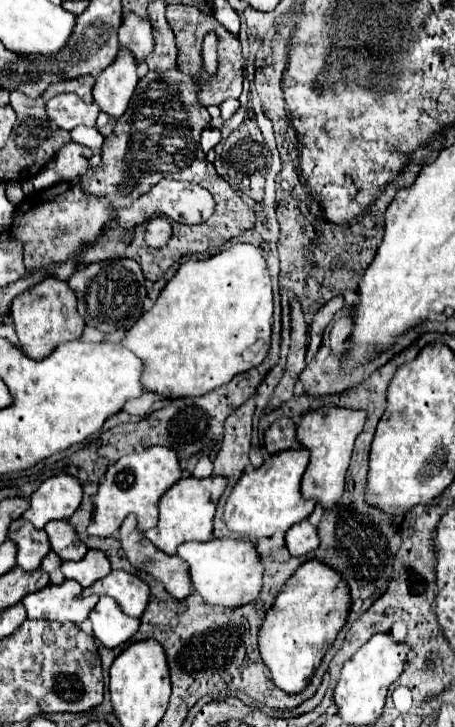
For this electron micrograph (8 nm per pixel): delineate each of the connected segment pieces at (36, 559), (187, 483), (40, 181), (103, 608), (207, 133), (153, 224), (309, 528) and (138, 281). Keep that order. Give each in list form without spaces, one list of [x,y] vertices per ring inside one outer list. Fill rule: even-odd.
[[[16,519],[10,525],[8,539],[12,539],[18,545],[18,567],[24,571],[34,571],[40,567],[40,561],[50,553],[50,541],[46,537],[46,531],[34,529],[26,519]]]
[[[192,475],[174,483],[166,495],[160,499],[160,521],[156,527],[148,529],[144,535],[164,553],[174,555],[176,547],[186,541],[208,541],[214,529],[214,513],[220,495],[226,489],[226,477],[202,477],[196,479]]]
[[[78,143],[64,145],[64,149],[58,149],[56,157],[52,157],[46,163],[46,169],[42,169],[42,173],[38,173],[38,177],[32,179],[36,191],[56,185],[58,181],[74,181],[82,177],[88,171],[88,159],[92,155],[94,155],[92,149],[84,145]]]
[[[100,597],[90,619],[94,625],[94,637],[108,649],[126,643],[140,627],[140,619],[126,617],[112,597]]]
[[[210,127],[204,129],[202,131],[202,149],[204,149],[204,153],[210,151],[216,143],[220,143],[220,139],[222,137],[220,137],[220,131],[218,129],[210,129]]]
[[[150,219],[148,225],[146,225],[146,243],[150,247],[162,247],[170,241],[170,235],[172,235],[172,229],[170,229],[170,223],[166,219]]]
[[[302,521],[286,531],[286,547],[294,557],[308,555],[318,547],[318,533],[310,521]]]
[[[132,259],[100,261],[80,267],[70,279],[68,285],[78,297],[78,313],[84,317],[86,325],[92,325],[104,333],[112,333],[124,325],[124,321],[142,315],[142,301],[146,297],[146,279],[142,269]]]

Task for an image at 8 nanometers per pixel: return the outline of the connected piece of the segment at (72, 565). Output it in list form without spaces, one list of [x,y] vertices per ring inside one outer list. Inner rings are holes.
[[[90,549],[86,553],[86,557],[80,559],[80,561],[62,563],[64,577],[78,581],[82,587],[92,585],[100,577],[106,577],[110,571],[112,571],[110,561],[108,561],[106,553],[102,553],[100,549]]]

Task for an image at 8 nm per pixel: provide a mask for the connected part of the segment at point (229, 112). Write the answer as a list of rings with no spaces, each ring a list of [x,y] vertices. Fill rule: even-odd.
[[[226,99],[226,101],[222,101],[220,103],[220,111],[222,111],[222,119],[226,121],[226,119],[230,119],[234,113],[236,113],[236,109],[240,107],[240,101],[238,99]]]

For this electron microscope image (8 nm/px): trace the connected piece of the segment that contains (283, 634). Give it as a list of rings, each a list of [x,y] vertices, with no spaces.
[[[310,559],[296,569],[296,573],[286,581],[280,595],[276,597],[276,603],[272,605],[272,609],[266,613],[266,619],[264,619],[264,625],[260,627],[260,637],[258,637],[260,655],[266,667],[272,671],[272,681],[276,687],[280,687],[286,693],[300,693],[310,683],[310,677],[314,675],[322,657],[326,655],[336,635],[344,627],[350,607],[352,607],[350,589],[346,589],[346,583],[342,581],[342,577],[338,577],[338,573],[334,573],[334,569],[322,565],[322,561],[318,559]]]

